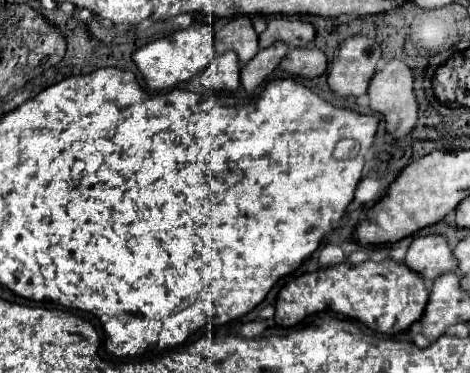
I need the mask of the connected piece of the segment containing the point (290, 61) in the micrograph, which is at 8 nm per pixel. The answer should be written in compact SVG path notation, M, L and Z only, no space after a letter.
M291 49L283 57L281 67L301 77L315 77L325 71L327 57L319 49Z

